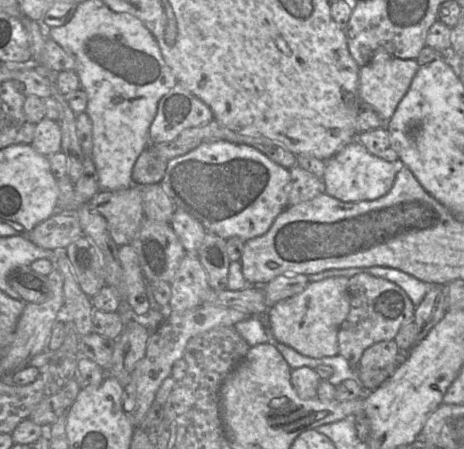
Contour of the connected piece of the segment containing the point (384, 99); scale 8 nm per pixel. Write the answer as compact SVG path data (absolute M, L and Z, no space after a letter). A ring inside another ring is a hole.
M378 47L369 63L360 67L359 94L362 101L370 104L384 122L387 122L408 91L419 67L416 59L397 58L391 55L384 47Z

